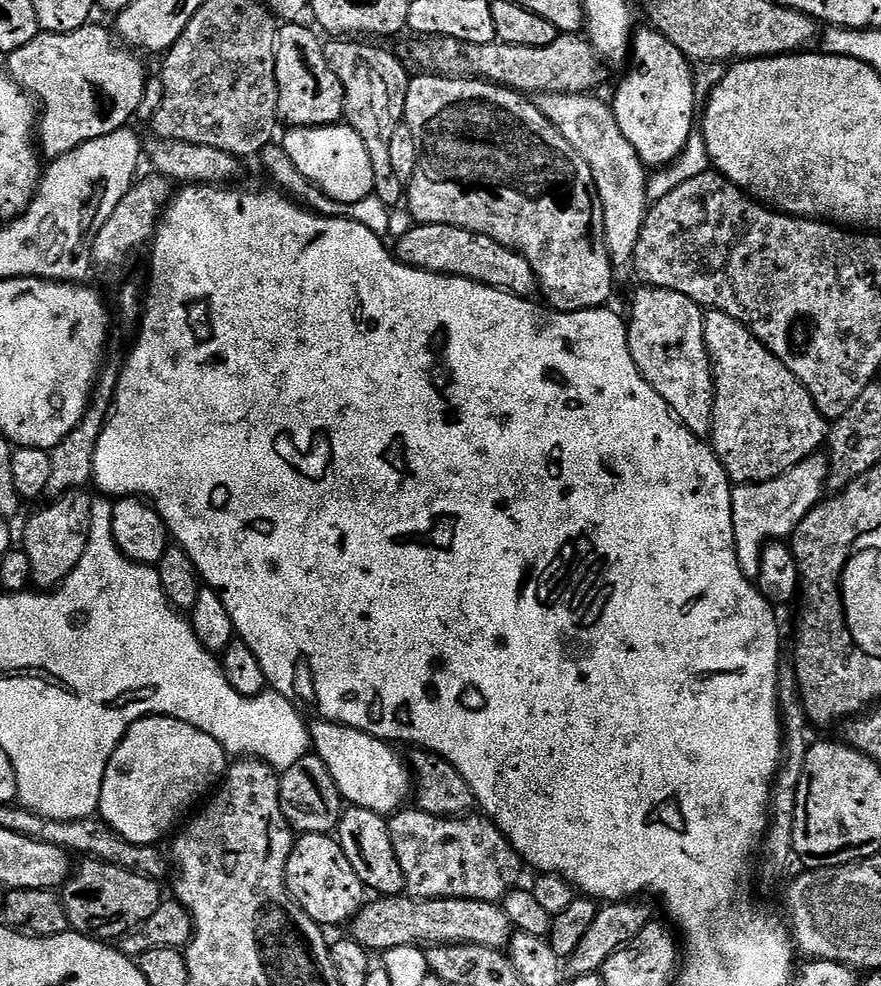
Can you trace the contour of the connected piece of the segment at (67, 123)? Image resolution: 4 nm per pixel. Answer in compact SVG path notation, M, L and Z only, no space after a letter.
M89 22L73 32L41 31L40 35L26 42L22 50L7 53L8 75L17 80L25 92L35 97L42 109L38 120L38 148L49 161L133 123L138 102L142 101L142 90L150 76L144 73L144 64L139 60L141 57L121 43L109 29L108 32L99 28L96 22Z

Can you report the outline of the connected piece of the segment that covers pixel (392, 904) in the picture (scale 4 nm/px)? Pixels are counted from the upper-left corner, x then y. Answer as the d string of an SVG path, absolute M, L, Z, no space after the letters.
M407 894L369 899L351 920L351 928L351 939L357 940L372 954L383 954L395 947L438 944L473 944L504 950L512 941L514 931L499 903L474 898L417 900Z

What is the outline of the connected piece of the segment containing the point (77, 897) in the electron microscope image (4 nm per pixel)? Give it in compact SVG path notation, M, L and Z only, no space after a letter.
M85 859L84 864L75 869L62 885L62 899L68 927L73 932L81 932L84 936L90 936L105 942L119 941L121 936L125 936L130 930L137 928L154 910L158 910L162 899L160 893L161 885L154 880L147 880L130 870L122 870L113 864L107 864L101 860Z

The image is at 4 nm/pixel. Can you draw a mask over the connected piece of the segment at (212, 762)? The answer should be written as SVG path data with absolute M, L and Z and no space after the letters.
M144 716L126 730L106 766L106 774L102 778L99 819L105 820L131 844L159 845L160 839L168 831L171 833L185 819L183 816L188 811L191 813L223 781L229 767L228 753L222 745L214 742L214 738L210 738L210 734L202 734L202 730L178 718Z

